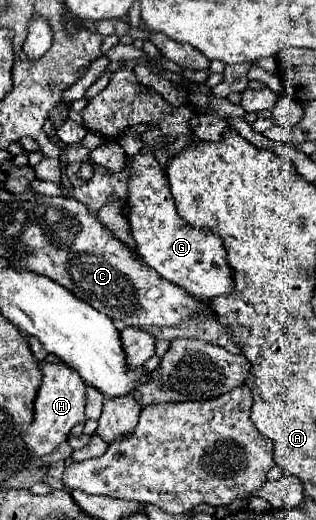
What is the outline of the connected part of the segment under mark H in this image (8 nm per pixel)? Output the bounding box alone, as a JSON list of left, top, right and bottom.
[24,362,86,456]

